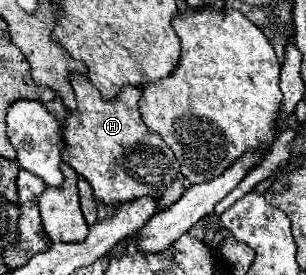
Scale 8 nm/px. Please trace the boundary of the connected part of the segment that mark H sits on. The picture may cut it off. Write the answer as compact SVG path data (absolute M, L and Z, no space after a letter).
M70 76L74 94L76 94L76 102L78 108L76 112L66 116L64 122L64 136L66 136L66 150L62 154L64 162L70 164L80 176L84 176L92 190L94 190L94 198L102 204L108 206L116 206L116 204L124 204L130 200L138 200L146 194L154 196L158 200L160 210L170 208L176 200L180 200L180 196L184 194L184 176L178 168L178 160L174 158L172 150L162 142L160 136L150 134L146 124L142 122L142 114L140 114L140 98L142 98L142 90L134 88L134 86L126 86L116 102L104 102L98 88L90 84L90 80L86 76Z

